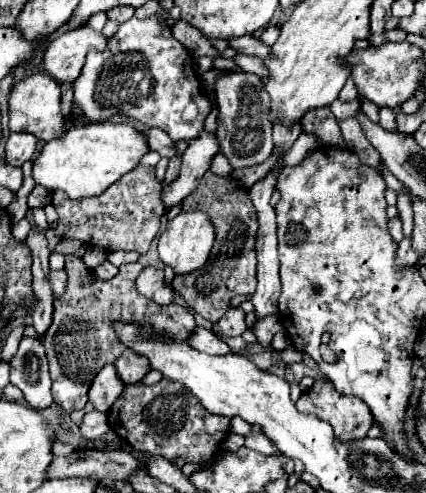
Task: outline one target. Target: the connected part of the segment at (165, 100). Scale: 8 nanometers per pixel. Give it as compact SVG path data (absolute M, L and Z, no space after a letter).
M157 16L139 20L131 18L119 26L119 30L107 40L105 48L111 56L91 56L87 54L87 62L73 82L73 102L79 106L79 114L83 114L89 122L105 122L115 110L125 112L131 118L137 118L145 126L155 126L167 132L175 142L185 140L191 142L203 130L203 122L211 112L211 102L205 98L201 90L201 82L197 72L193 70L193 58L187 48L171 34L171 28L161 22Z

